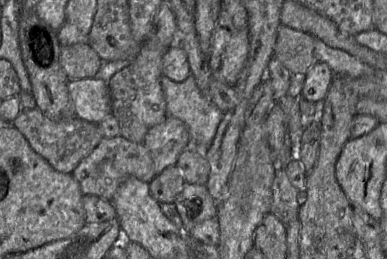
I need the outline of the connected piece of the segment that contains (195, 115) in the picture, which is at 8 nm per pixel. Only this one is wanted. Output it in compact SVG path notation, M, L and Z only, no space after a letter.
M162 74L161 86L165 96L167 116L177 118L185 123L192 143L189 147L205 153L206 156L206 152L213 142L224 113L218 109L208 96L200 91L192 74L182 82L175 82Z

